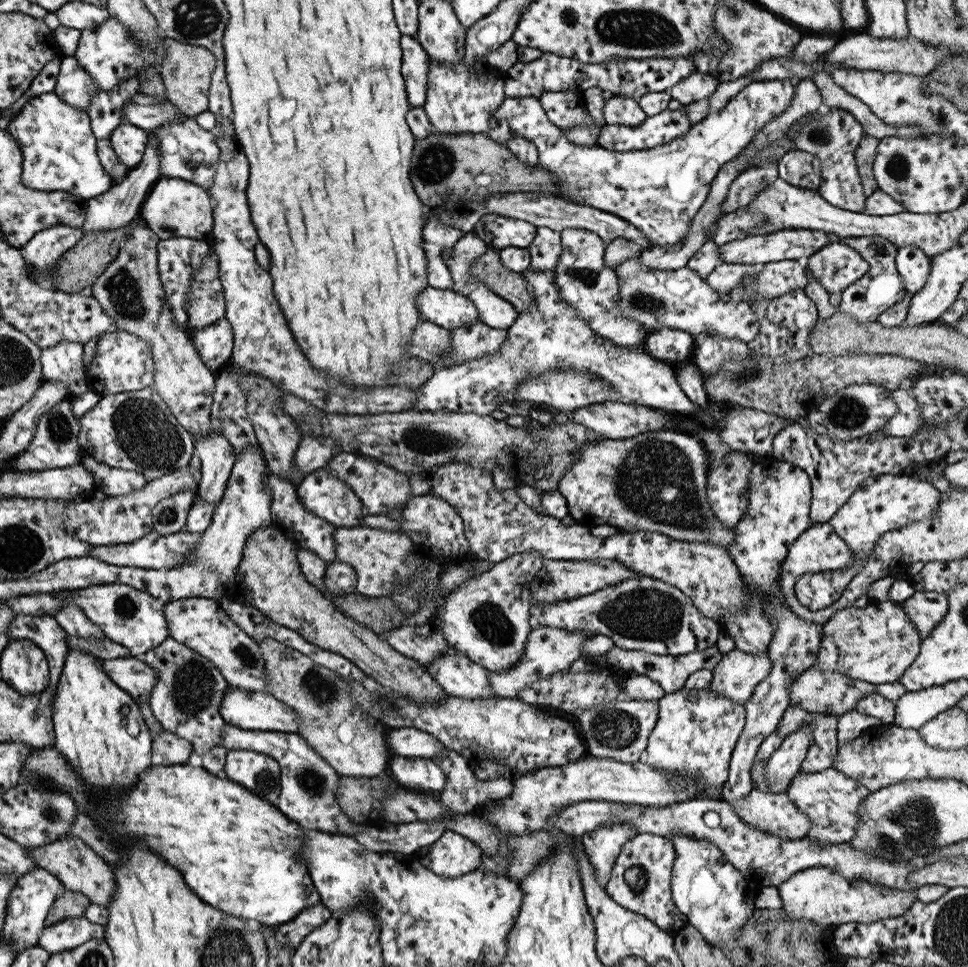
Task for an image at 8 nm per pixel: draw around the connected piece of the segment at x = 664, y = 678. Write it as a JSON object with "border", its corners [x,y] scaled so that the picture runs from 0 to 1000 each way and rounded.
{"border":[[[740,664],[736,668],[728,670],[727,672],[721,674],[715,674],[711,676],[702,676],[702,677],[694,677],[690,676],[688,678],[678,677],[665,672],[645,672],[639,668],[635,668],[632,672],[626,674],[626,676],[618,677],[615,679],[614,677],[610,678],[606,681],[605,678],[594,683],[589,689],[589,695],[605,695],[606,693],[615,693],[615,691],[619,690],[628,690],[634,689],[637,693],[647,693],[654,694],[655,696],[659,696],[671,701],[676,705],[680,705],[683,707],[683,710],[690,717],[695,717],[696,715],[700,715],[707,709],[709,709],[709,702],[713,697],[719,695],[720,693],[736,693],[738,689],[740,689],[746,681],[748,676],[742,673],[742,669],[740,669]]]}

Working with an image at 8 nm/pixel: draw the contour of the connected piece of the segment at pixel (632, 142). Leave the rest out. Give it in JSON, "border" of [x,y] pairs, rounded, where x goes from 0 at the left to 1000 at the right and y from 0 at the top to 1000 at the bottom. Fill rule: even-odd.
{"border":[[[707,112],[688,113],[678,120],[668,121],[659,130],[625,128],[619,135],[616,149],[634,156],[671,154],[690,149],[692,145],[707,141],[716,129]]]}

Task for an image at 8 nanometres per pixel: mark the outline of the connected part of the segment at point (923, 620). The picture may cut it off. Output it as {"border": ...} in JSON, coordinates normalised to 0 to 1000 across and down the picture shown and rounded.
{"border":[[[945,612],[928,625],[946,646],[954,663],[978,634],[978,613]]]}

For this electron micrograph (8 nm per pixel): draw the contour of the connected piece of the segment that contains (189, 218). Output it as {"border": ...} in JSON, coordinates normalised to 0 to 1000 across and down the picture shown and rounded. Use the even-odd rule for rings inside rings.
{"border":[[[165,183],[153,199],[146,211],[144,223],[165,248],[192,245],[195,247],[211,247],[220,238],[219,204],[204,190],[194,186]]]}

